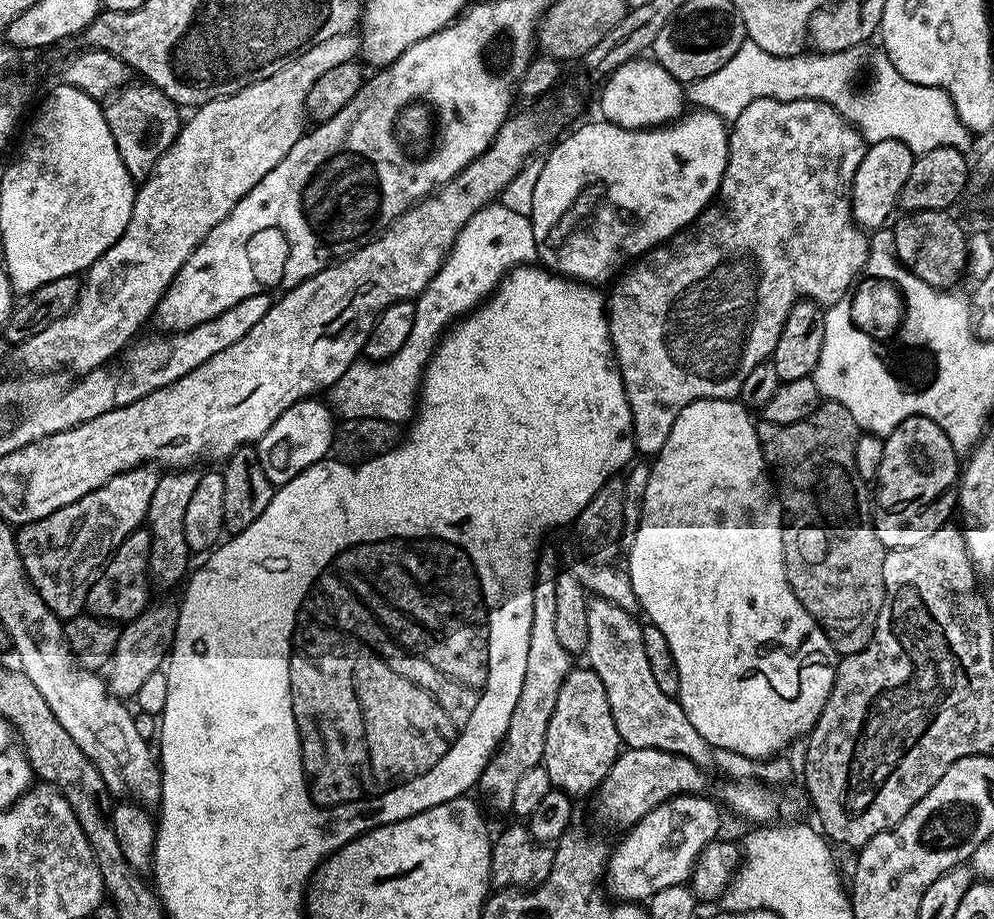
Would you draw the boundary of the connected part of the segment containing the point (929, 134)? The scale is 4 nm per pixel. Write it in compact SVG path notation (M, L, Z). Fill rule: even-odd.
M745 39L733 58L706 78L700 78L685 87L685 101L700 110L717 113L726 122L735 122L739 114L746 110L758 98L774 98L775 100L821 100L834 106L842 115L847 116L859 128L868 144L877 144L887 140L897 140L907 146L914 154L929 152L942 146L950 146L961 150L974 140L973 133L958 118L958 110L948 93L934 86L918 86L918 82L910 82L894 70L890 58L883 50L872 49L871 43L859 44L850 50L828 52L825 54L801 54L799 56L775 56L766 54L762 46L750 39ZM869 64L872 67L872 81L865 92L856 96L856 75Z

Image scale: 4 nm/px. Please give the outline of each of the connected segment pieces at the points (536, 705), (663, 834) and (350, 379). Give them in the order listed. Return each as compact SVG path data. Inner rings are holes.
M545 547L536 558L536 581L532 587L534 594L534 614L530 622L530 650L526 650L526 674L522 678L522 694L514 714L510 714L510 726L506 726L504 740L497 748L490 762L482 770L478 792L484 795L483 803L496 812L507 813L514 802L514 789L522 779L522 774L534 765L541 763L546 746L546 726L550 726L550 714L558 702L558 690L566 682L574 667L573 657L558 642L556 623L554 623L556 603L556 580L560 577L562 565L556 561L556 552Z
M703 795L674 796L662 806L650 810L646 818L642 818L623 833L620 845L611 849L606 869L607 891L617 901L646 902L651 896L658 894L658 890L666 890L666 886L678 886L691 877L692 867L699 860L700 853L707 848L710 841L721 835L720 812L710 801L704 799L708 798Z
M500 203L482 205L460 227L458 238L438 274L434 274L426 290L422 290L414 301L414 327L410 329L402 350L375 362L357 358L346 374L327 389L327 403L341 421L378 418L397 426L403 425L403 420L411 421L418 408L424 368L445 329L479 308L512 269L531 265L537 259L531 215L524 213L523 216L518 209Z

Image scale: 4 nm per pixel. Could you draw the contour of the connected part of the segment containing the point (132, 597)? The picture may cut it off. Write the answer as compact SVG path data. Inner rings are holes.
M141 526L133 530L100 569L99 575L89 588L87 615L97 616L100 620L127 622L135 616L143 614L150 603L148 588L150 577L148 563L150 562L150 534L147 527Z

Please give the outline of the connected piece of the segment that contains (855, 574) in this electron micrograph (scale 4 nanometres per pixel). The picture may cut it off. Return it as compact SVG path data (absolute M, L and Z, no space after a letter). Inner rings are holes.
M831 402L821 403L820 407L814 410L802 422L793 424L769 424L760 422L756 424L756 433L760 439L760 449L764 451L764 463L770 466L771 475L774 477L774 487L780 497L780 505L784 507L784 529L782 530L782 550L784 551L784 569L786 578L802 606L820 623L820 629L830 638L834 650L841 657L849 656L860 652L870 642L870 638L876 629L878 614L884 605L884 583L882 582L882 562L884 561L885 547L878 538L874 523L874 504L870 499L870 488L865 480L858 474L858 466L854 466L854 446L858 429L850 410L841 404Z

